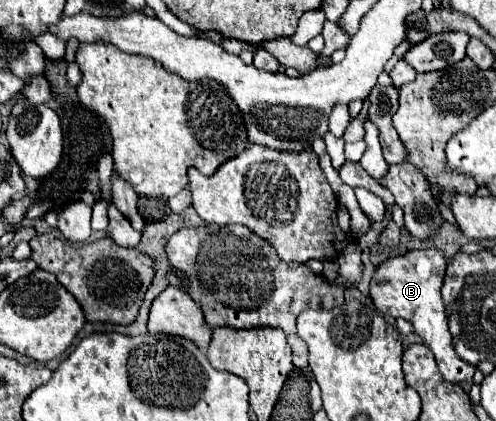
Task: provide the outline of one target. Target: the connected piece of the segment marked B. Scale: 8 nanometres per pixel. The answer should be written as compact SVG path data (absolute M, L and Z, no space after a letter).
M420 249L420 251L394 255L386 259L384 263L380 263L380 267L376 269L370 283L370 297L380 313L410 321L414 325L414 331L432 349L444 379L452 383L460 383L464 379L472 379L474 367L460 361L452 347L452 335L448 331L448 319L446 319L444 303L440 297L444 271L446 271L446 261L442 251L438 249Z

